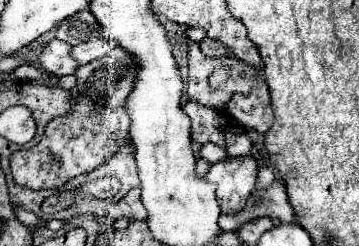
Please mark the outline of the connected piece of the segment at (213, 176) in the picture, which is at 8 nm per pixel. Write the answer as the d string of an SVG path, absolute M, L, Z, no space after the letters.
M228 156L212 164L206 178L218 186L216 196L222 214L236 214L246 206L248 196L256 190L258 162L254 156Z

